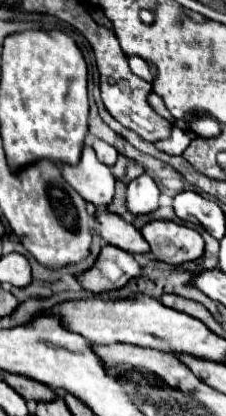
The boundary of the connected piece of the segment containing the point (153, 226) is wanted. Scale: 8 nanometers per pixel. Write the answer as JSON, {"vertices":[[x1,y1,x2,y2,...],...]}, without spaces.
{"vertices":[[152,221,142,227,152,255,168,265,182,265,204,255,204,239,198,231,172,221]]}

